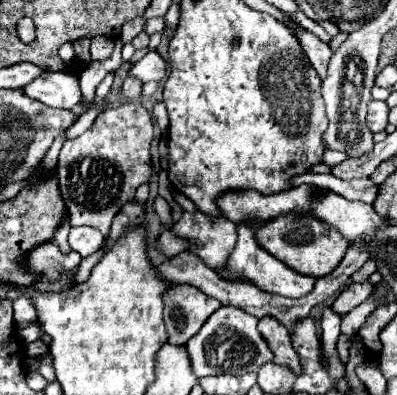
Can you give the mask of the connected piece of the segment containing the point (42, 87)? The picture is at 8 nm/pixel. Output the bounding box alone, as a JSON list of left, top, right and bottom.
[22,71,82,109]

